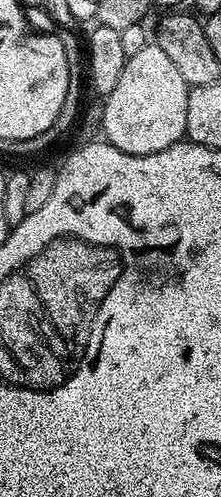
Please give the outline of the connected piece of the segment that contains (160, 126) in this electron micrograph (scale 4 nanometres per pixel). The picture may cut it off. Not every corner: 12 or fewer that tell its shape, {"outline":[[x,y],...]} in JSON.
{"outline":[[167,53],[128,56],[104,96],[115,149],[159,153],[186,138],[189,83]]}

